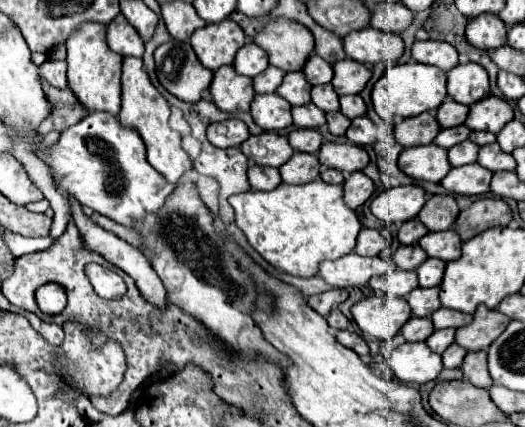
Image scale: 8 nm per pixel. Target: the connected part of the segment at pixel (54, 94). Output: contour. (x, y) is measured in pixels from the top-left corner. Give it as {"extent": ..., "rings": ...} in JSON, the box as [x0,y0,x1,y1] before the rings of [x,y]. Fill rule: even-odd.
{"extent":[37,78,87,134],"rings":[[[43,78],[43,92],[51,104],[51,112],[49,116],[37,126],[39,134],[47,134],[51,130],[65,130],[73,124],[77,124],[79,120],[83,120],[87,116],[85,110],[81,110],[79,102],[75,102],[75,96],[71,94],[71,90],[59,90],[59,88],[51,88]]]}

